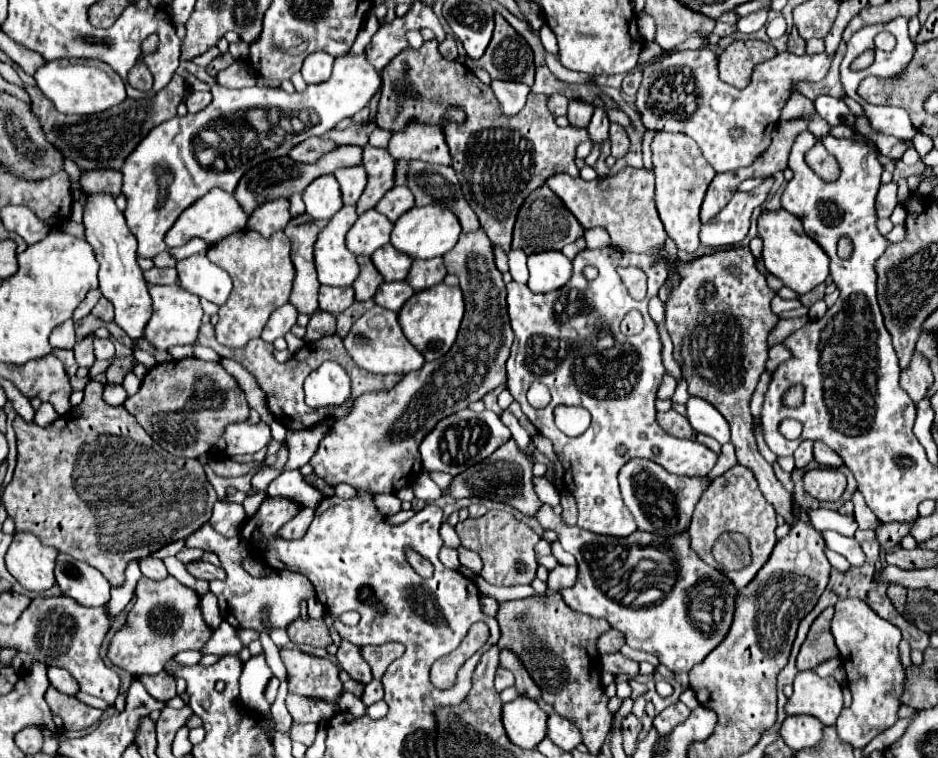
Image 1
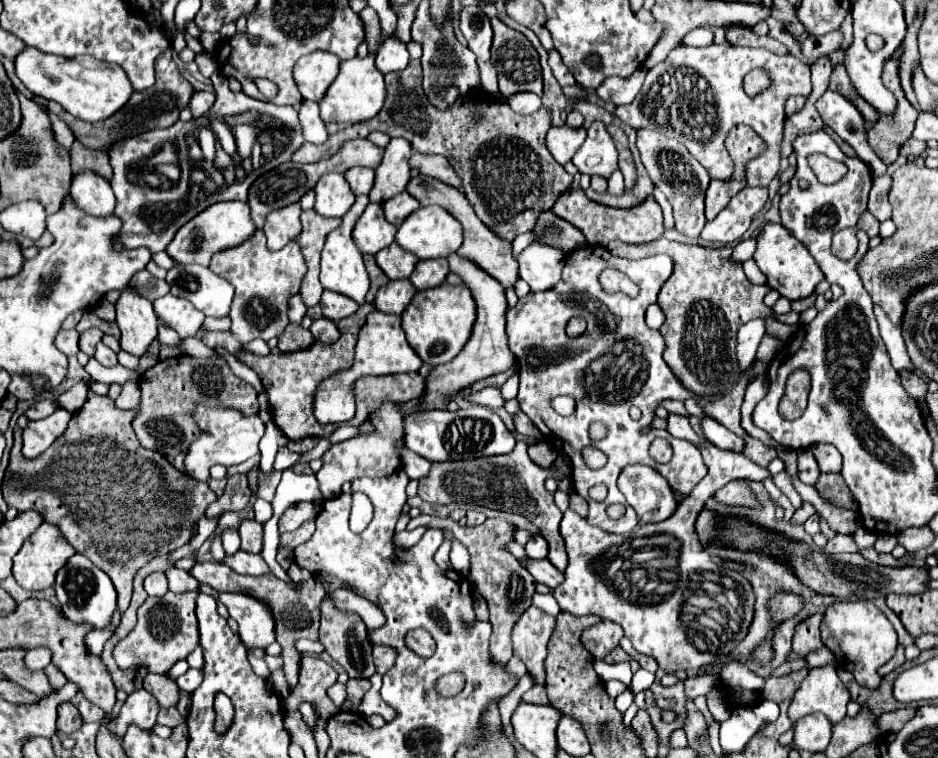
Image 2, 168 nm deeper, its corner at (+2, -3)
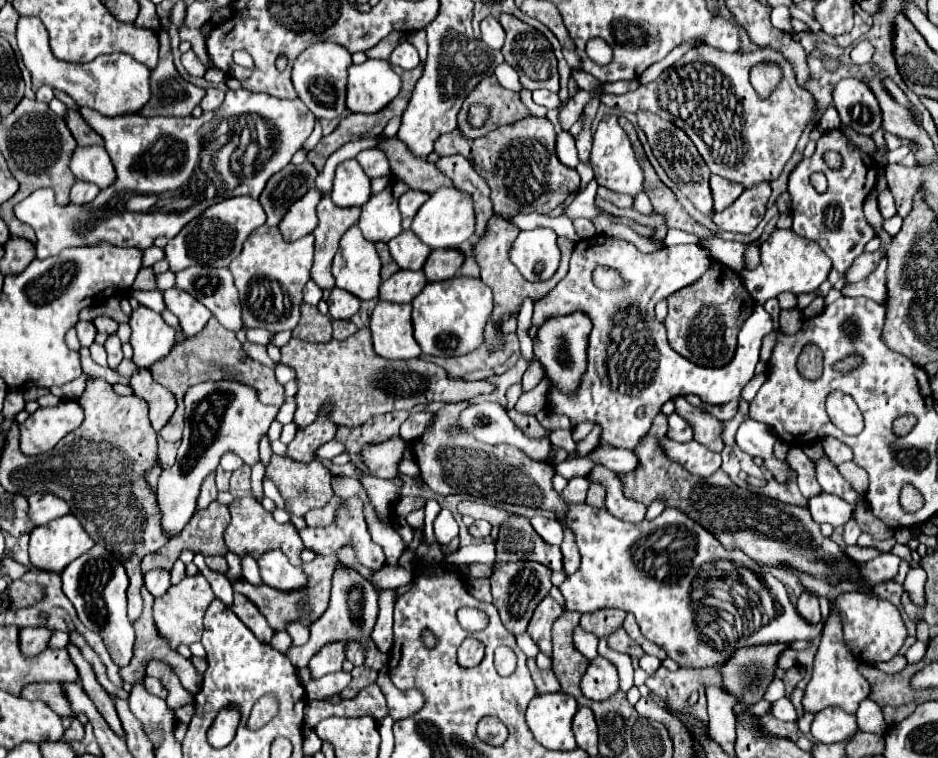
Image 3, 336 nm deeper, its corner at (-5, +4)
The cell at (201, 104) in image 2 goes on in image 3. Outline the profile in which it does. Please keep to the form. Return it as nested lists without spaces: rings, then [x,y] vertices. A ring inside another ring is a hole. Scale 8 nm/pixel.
[[[208,88],[206,90],[206,96],[200,102],[200,108],[214,112],[222,104],[222,100],[224,100],[224,92],[220,88]]]

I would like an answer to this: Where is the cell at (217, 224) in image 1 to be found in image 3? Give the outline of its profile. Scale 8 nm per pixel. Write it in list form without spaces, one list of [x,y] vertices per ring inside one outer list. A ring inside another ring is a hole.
[[[250,196],[228,198],[224,202],[210,206],[198,218],[188,222],[188,226],[184,226],[184,230],[180,230],[180,234],[166,244],[164,252],[166,252],[166,260],[170,262],[170,270],[176,272],[194,264],[216,266],[216,268],[228,266],[230,260],[236,258],[236,254],[240,254],[242,242],[248,238],[248,234],[258,226],[262,226],[264,222],[266,222],[266,214],[262,204]]]

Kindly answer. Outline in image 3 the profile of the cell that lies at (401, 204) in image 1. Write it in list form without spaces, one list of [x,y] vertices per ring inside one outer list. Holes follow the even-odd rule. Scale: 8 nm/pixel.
[[[408,190],[406,194],[400,196],[398,208],[400,208],[400,214],[402,214],[402,228],[404,228],[404,230],[410,228],[414,214],[418,212],[418,208],[420,208],[426,200],[428,200],[428,194],[426,194],[426,192],[418,192],[418,190]]]

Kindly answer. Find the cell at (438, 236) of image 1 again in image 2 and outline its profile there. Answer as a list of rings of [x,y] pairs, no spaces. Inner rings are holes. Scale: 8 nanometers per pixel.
[[[439,205],[419,207],[417,211],[411,213],[411,217],[407,217],[403,221],[403,225],[397,231],[395,241],[403,249],[415,253],[419,259],[446,258],[461,247],[461,243],[463,243],[463,227],[449,211],[445,211]]]

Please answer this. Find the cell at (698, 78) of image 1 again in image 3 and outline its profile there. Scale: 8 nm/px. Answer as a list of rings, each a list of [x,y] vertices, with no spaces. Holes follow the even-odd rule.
[[[700,44],[690,50],[688,56],[696,56],[696,60],[684,66],[666,68],[654,82],[640,86],[636,92],[622,96],[602,94],[600,102],[622,112],[636,114],[648,110],[674,124],[680,120],[676,126],[692,136],[692,142],[712,174],[740,182],[746,188],[760,180],[776,180],[790,160],[804,126],[812,120],[814,110],[814,96],[798,86],[794,66],[770,46],[752,52],[724,52]],[[762,60],[774,60],[784,68],[784,78],[774,90],[774,98],[766,100],[758,98],[748,82],[750,68]]]

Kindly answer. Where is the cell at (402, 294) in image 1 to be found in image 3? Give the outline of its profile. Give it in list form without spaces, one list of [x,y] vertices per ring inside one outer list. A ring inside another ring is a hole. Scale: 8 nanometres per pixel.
[[[398,270],[392,278],[382,282],[380,286],[380,300],[388,302],[412,302],[420,290],[426,286],[426,276],[424,272],[408,272],[408,270]]]

